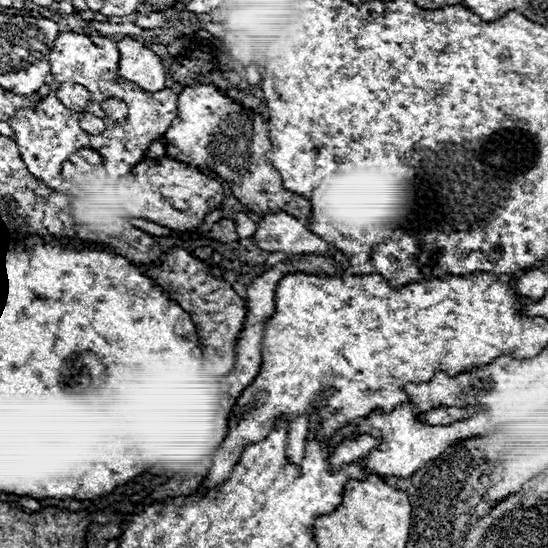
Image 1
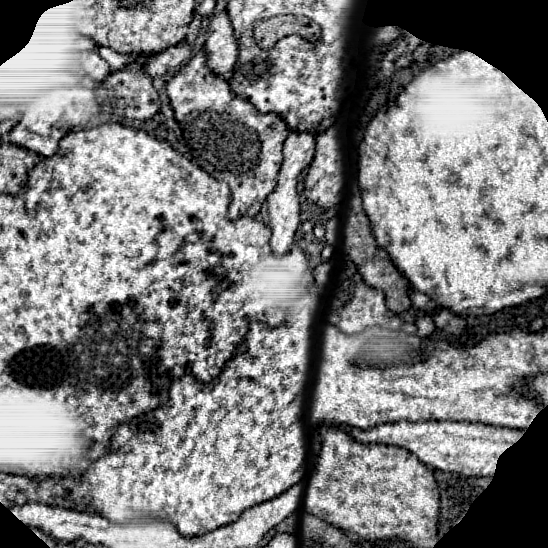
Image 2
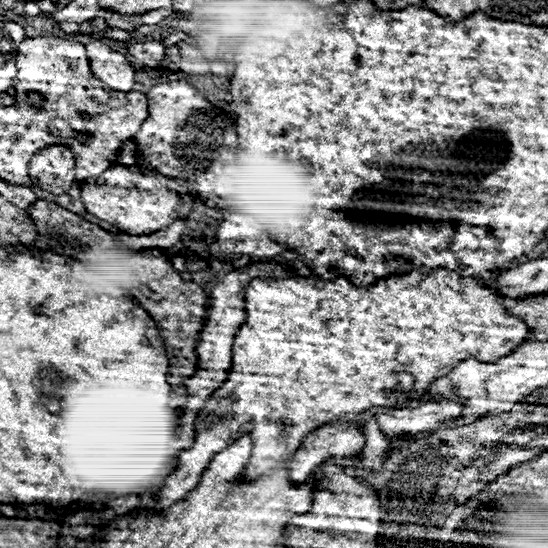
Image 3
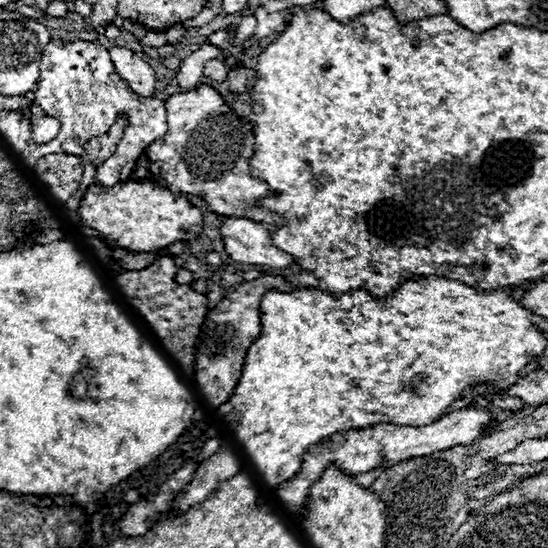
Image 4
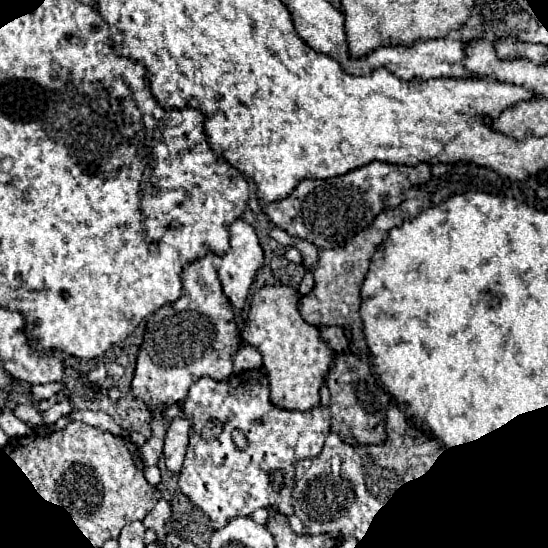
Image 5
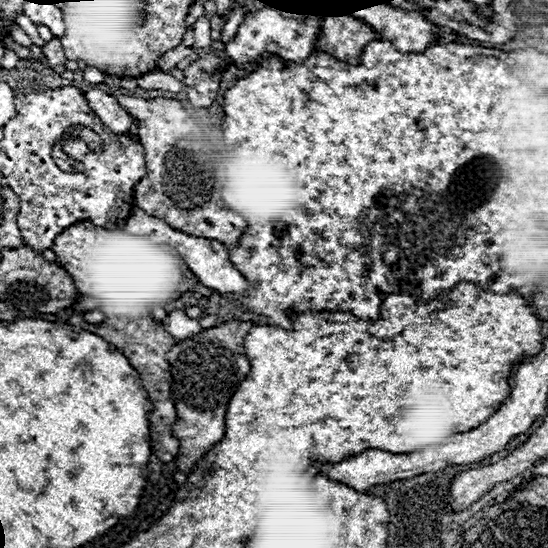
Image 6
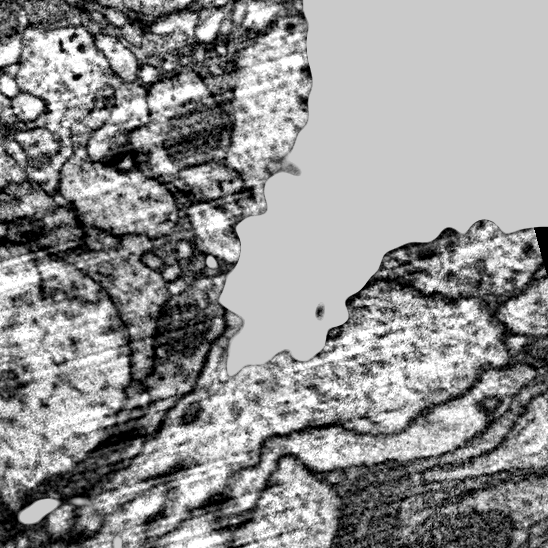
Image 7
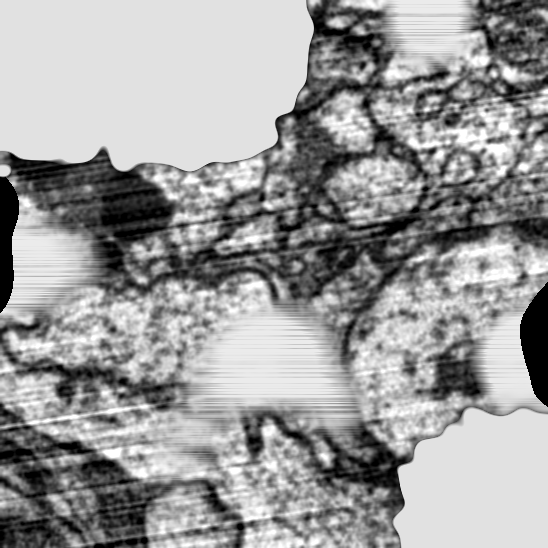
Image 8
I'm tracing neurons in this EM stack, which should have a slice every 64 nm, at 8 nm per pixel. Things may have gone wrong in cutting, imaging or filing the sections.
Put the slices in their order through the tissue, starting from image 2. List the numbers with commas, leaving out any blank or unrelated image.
2, 6, 5, 7, 4, 3, 1, 8

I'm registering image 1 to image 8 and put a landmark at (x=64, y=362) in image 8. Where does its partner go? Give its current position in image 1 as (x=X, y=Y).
(x=484, y=358)

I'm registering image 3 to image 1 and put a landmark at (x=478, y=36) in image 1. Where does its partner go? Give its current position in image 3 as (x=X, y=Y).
(x=444, y=38)

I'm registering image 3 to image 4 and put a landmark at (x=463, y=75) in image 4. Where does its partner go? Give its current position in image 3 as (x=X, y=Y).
(x=437, y=63)

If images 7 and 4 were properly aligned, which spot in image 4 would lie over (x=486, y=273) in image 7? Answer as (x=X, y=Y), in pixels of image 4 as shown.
(x=521, y=257)

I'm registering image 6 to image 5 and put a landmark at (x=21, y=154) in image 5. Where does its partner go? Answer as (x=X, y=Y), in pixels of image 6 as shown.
(x=430, y=151)

